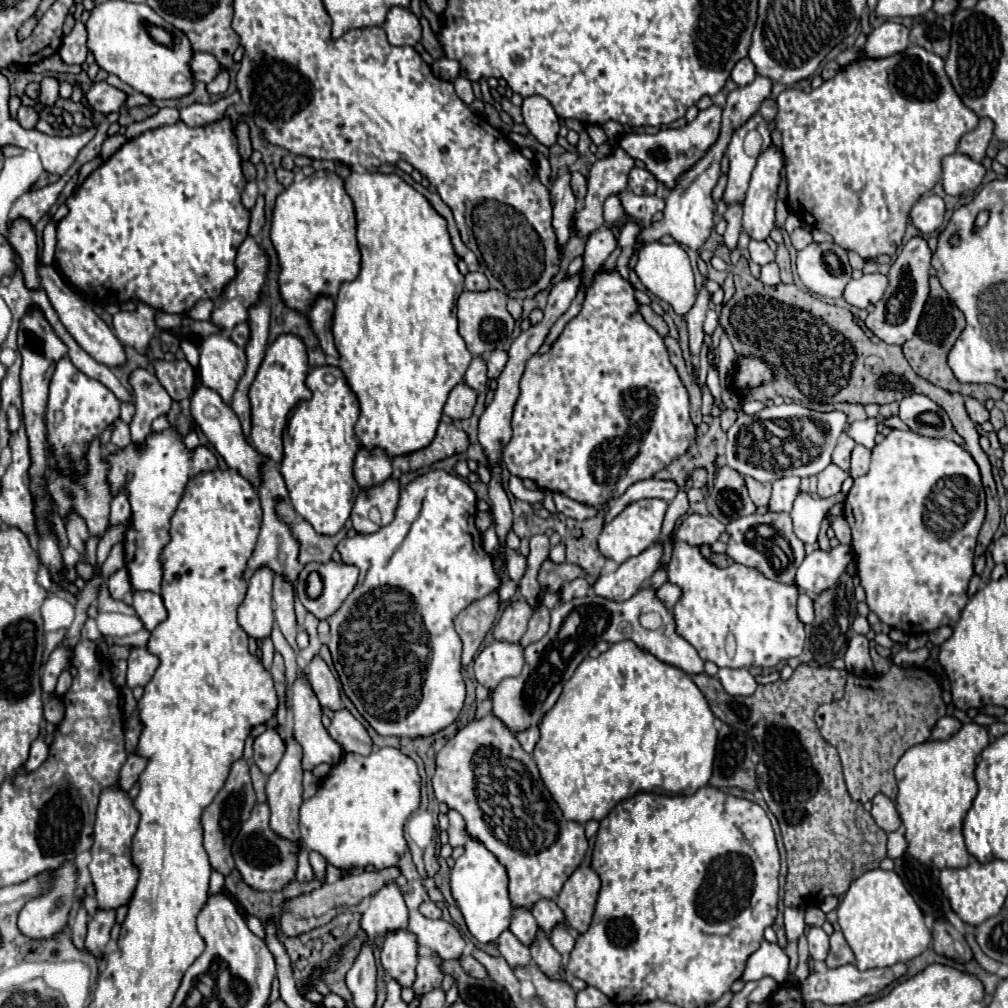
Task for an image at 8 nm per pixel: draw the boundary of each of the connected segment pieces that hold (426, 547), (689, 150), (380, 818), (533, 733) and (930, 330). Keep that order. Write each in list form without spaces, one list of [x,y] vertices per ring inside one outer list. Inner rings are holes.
[[[434,470],[434,472],[428,472],[416,477],[414,482],[410,482],[400,492],[400,502],[398,502],[398,508],[396,508],[396,516],[394,516],[394,520],[388,526],[384,526],[378,532],[368,534],[368,536],[352,534],[352,536],[344,538],[338,544],[338,552],[342,556],[342,562],[344,564],[352,564],[352,566],[356,566],[360,570],[358,584],[362,584],[362,586],[356,586],[352,590],[352,594],[348,596],[348,600],[338,608],[338,612],[328,618],[328,624],[330,624],[330,642],[328,642],[328,648],[330,648],[332,660],[334,660],[334,668],[336,668],[338,676],[340,676],[344,694],[352,700],[352,704],[358,708],[358,712],[366,718],[366,722],[380,736],[406,736],[406,738],[426,738],[426,736],[432,736],[432,734],[448,728],[450,724],[454,724],[456,718],[458,718],[458,714],[460,714],[460,710],[462,710],[462,706],[464,706],[466,690],[464,690],[464,680],[462,680],[462,674],[460,674],[462,642],[460,642],[460,636],[454,630],[454,618],[468,604],[472,604],[472,602],[476,602],[476,600],[480,600],[480,598],[484,598],[484,596],[488,596],[488,594],[492,594],[492,592],[496,592],[500,588],[500,578],[494,572],[492,558],[482,548],[482,534],[474,526],[474,516],[476,516],[476,494],[472,492],[472,488],[462,478],[458,478],[458,476],[452,476],[452,474],[444,472],[444,470]]]
[[[710,106],[708,110],[702,110],[696,120],[688,122],[682,128],[662,128],[656,134],[624,134],[618,142],[618,146],[628,152],[632,158],[640,160],[652,176],[660,184],[664,184],[668,190],[676,186],[676,180],[696,164],[696,160],[704,158],[704,152],[718,140],[720,134],[720,114],[722,110],[718,106]]]
[[[374,748],[370,756],[344,754],[342,760],[322,780],[318,792],[300,808],[300,834],[308,850],[320,852],[338,868],[390,868],[408,850],[404,840],[404,822],[420,806],[420,776],[416,762],[396,748]]]
[[[530,728],[530,730],[520,732],[516,738],[518,738],[518,742],[522,744],[522,748],[524,748],[528,754],[532,754],[532,750],[534,750],[540,734],[538,734],[538,728]]]
[[[932,276],[932,278],[930,278],[930,296],[928,296],[928,300],[926,300],[924,314],[922,314],[922,320],[920,320],[920,326],[918,326],[918,332],[916,332],[916,336],[914,336],[912,340],[908,340],[908,342],[902,346],[904,356],[906,356],[906,360],[910,362],[912,370],[914,370],[920,378],[924,378],[924,380],[928,380],[928,382],[932,382],[932,384],[936,384],[936,386],[940,386],[940,388],[946,388],[946,390],[950,390],[950,392],[960,392],[962,396],[972,396],[972,398],[980,400],[982,404],[986,404],[988,400],[1000,400],[1000,398],[1004,396],[1004,390],[1000,390],[1000,388],[996,388],[996,386],[992,386],[992,384],[960,384],[960,382],[954,378],[952,370],[948,368],[948,364],[946,364],[946,354],[948,354],[948,350],[952,348],[952,344],[956,342],[956,338],[960,336],[962,330],[964,330],[964,314],[962,314],[962,312],[956,308],[956,304],[948,298],[948,294],[946,294],[946,290],[940,286],[938,278]]]

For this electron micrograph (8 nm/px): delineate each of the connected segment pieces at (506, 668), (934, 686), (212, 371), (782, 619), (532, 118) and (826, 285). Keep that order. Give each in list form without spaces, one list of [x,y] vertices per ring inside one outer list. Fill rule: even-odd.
[[[498,640],[488,644],[474,660],[474,674],[478,684],[490,690],[496,688],[504,678],[518,676],[524,666],[522,652],[524,650],[520,644],[498,642]]]
[[[892,666],[882,676],[848,674],[844,698],[822,704],[816,710],[816,724],[822,738],[836,746],[840,754],[850,798],[866,804],[866,800],[872,800],[878,792],[890,800],[896,798],[896,762],[908,748],[928,742],[932,726],[944,714],[942,688],[930,672],[924,668]]]
[[[210,334],[200,342],[200,364],[198,364],[200,382],[218,392],[226,404],[232,400],[232,394],[238,386],[238,380],[244,376],[244,370],[246,370],[246,354],[242,348],[236,348],[236,344],[232,344],[232,340],[226,334]]]
[[[680,540],[674,542],[672,560],[668,564],[668,582],[676,584],[682,590],[682,598],[672,608],[676,620],[676,632],[698,650],[702,660],[710,660],[718,668],[754,668],[754,666],[774,668],[780,662],[788,662],[790,658],[802,654],[806,632],[796,612],[796,600],[798,600],[796,586],[768,580],[762,572],[756,572],[756,568],[748,568],[736,562],[730,564],[728,568],[718,568],[702,556],[700,546],[692,546]],[[726,632],[732,632],[736,638],[736,652],[732,658],[724,648]]]
[[[530,96],[524,98],[522,102],[522,116],[524,116],[524,124],[528,126],[530,134],[544,146],[554,146],[558,140],[558,116],[554,112],[554,108],[550,106],[550,102],[542,96]]]
[[[812,242],[800,250],[796,268],[804,286],[826,298],[842,298],[848,280],[852,280],[848,252],[834,242]],[[842,256],[846,256],[846,260]]]

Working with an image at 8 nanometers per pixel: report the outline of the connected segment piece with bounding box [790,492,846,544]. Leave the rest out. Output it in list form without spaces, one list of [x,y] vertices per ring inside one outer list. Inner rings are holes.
[[[842,492],[828,498],[812,498],[810,494],[798,494],[794,500],[794,508],[790,512],[794,520],[794,534],[804,542],[804,544],[816,544],[820,524],[824,520],[824,512],[835,504],[844,502],[846,495]]]

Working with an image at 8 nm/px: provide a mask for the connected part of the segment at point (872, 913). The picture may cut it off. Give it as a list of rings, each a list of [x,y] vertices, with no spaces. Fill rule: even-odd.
[[[880,868],[864,872],[850,884],[838,904],[838,924],[856,956],[858,970],[888,968],[898,962],[908,962],[920,956],[932,940],[922,910],[906,890],[900,876]]]

